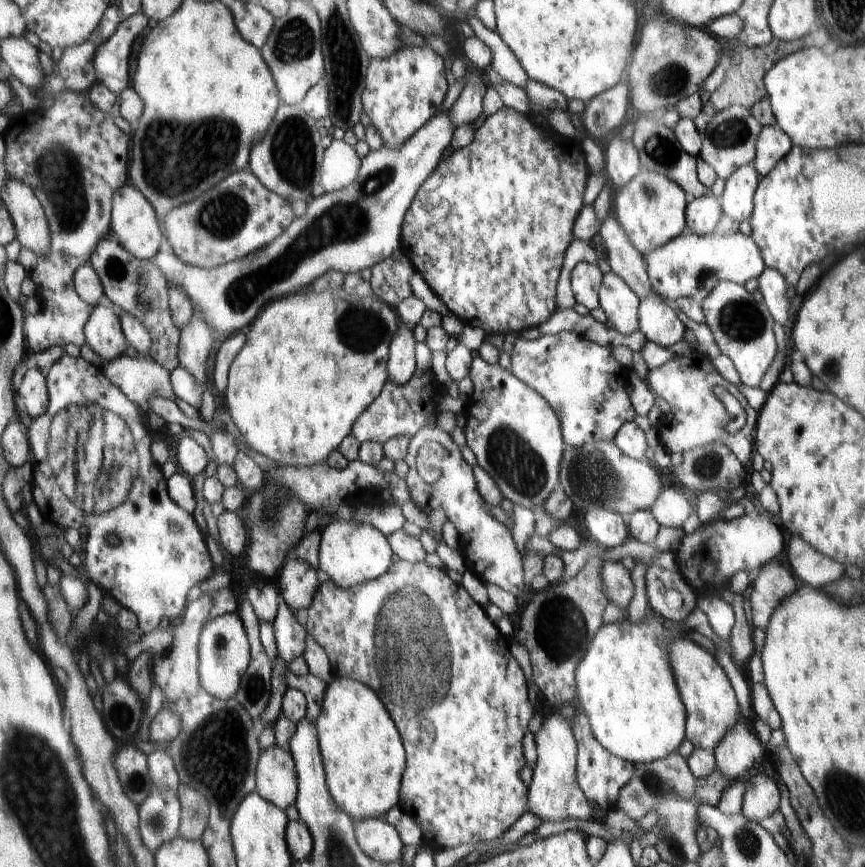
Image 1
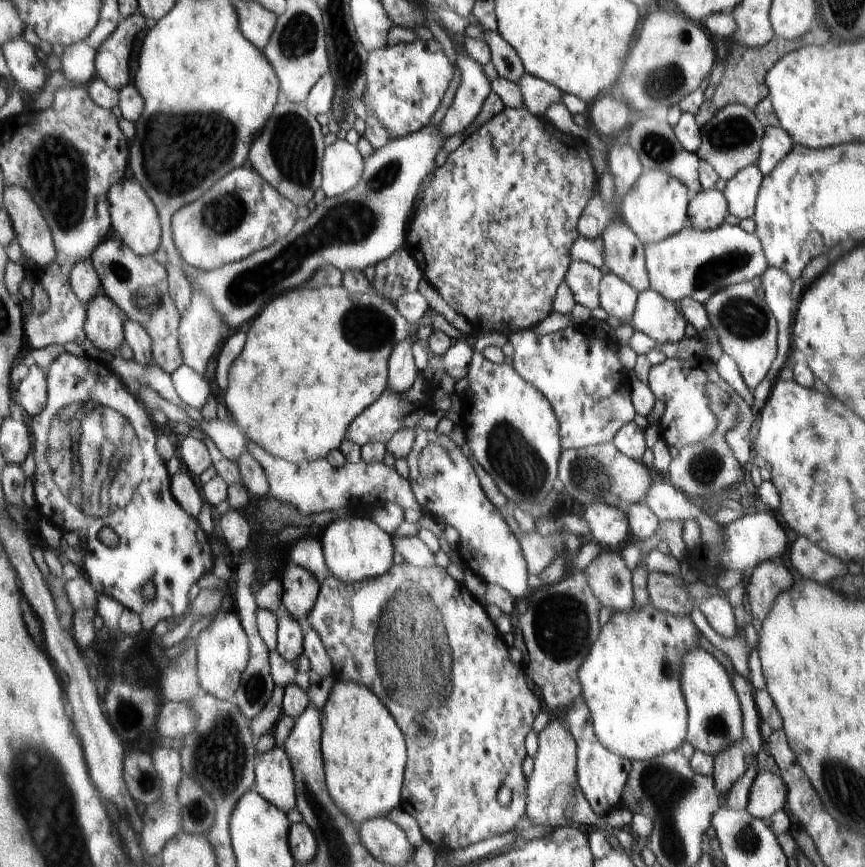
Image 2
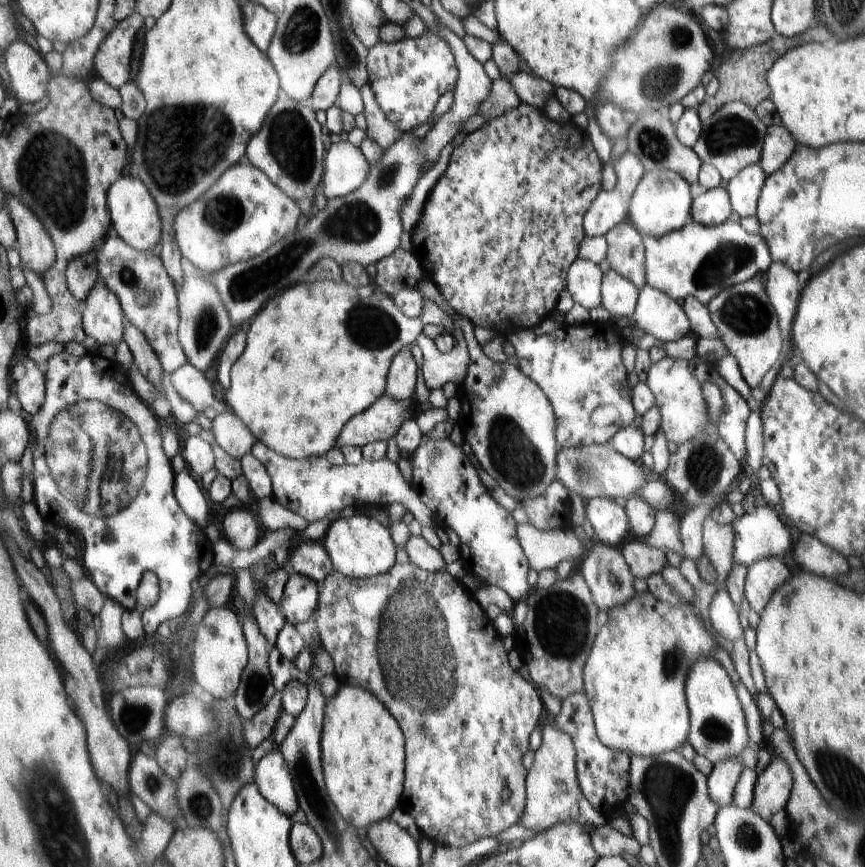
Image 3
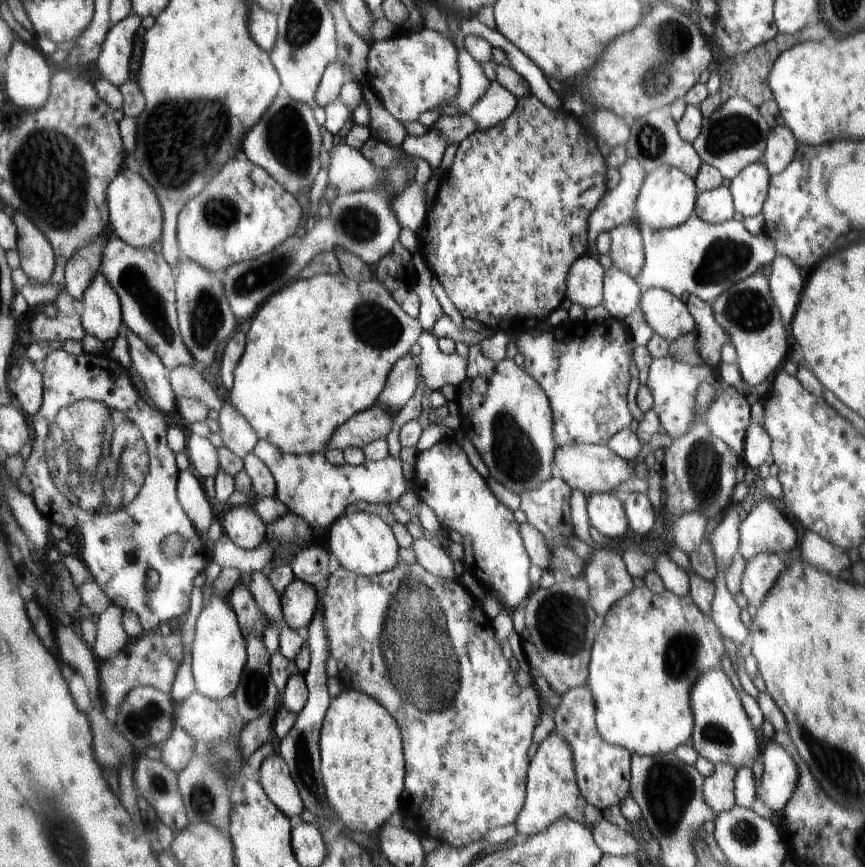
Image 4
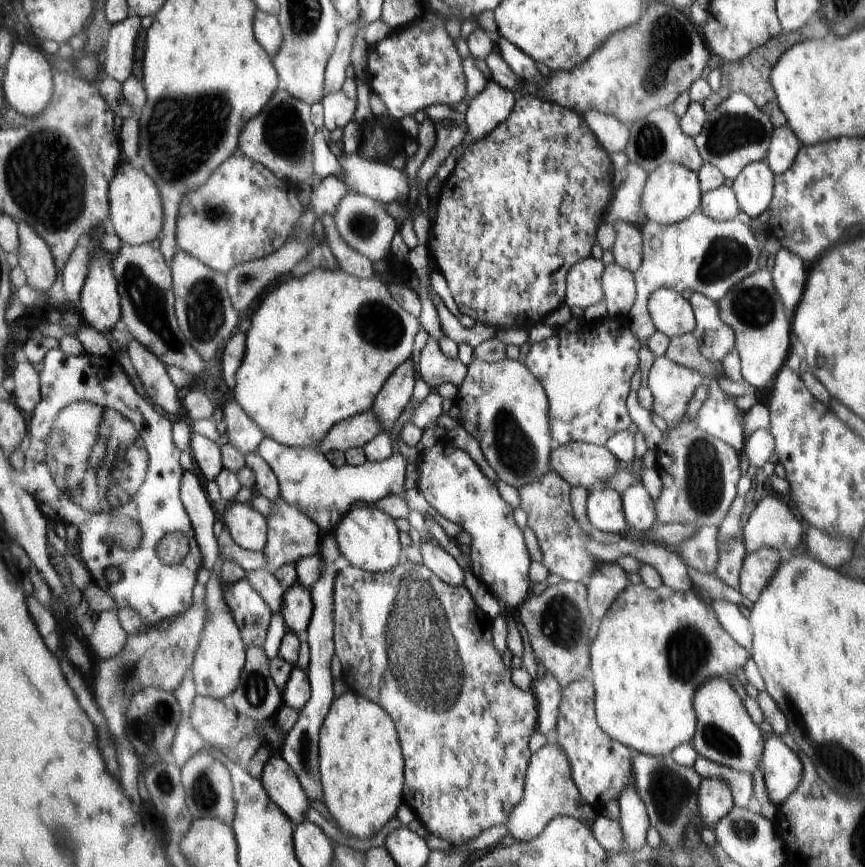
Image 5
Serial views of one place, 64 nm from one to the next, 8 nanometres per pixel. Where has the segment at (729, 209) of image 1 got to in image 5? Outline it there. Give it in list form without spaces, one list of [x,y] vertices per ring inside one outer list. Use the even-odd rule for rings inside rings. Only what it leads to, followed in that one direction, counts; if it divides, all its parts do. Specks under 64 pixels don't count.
[[[766,161],[747,164],[733,180],[738,208],[751,219],[762,214],[773,200],[774,181],[776,175]]]

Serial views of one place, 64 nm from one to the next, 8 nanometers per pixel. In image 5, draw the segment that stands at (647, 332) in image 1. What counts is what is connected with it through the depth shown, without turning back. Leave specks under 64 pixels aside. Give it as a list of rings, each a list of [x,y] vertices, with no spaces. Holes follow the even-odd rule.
[[[660,287],[650,293],[647,306],[656,330],[668,338],[688,334],[696,328],[696,315],[687,294]]]

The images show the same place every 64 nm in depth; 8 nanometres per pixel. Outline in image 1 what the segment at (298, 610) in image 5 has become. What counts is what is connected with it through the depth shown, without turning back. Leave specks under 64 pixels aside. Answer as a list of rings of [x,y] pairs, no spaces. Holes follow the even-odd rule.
[[[290,555],[278,574],[280,598],[285,600],[294,613],[301,608],[308,608],[321,579],[320,572],[313,566]]]

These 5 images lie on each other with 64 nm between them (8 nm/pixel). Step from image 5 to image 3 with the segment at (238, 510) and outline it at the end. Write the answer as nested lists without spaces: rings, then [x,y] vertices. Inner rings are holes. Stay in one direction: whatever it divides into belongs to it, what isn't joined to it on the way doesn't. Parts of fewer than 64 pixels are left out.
[[[242,508],[229,511],[223,526],[228,539],[237,549],[245,551],[258,544],[258,524],[250,512]]]

